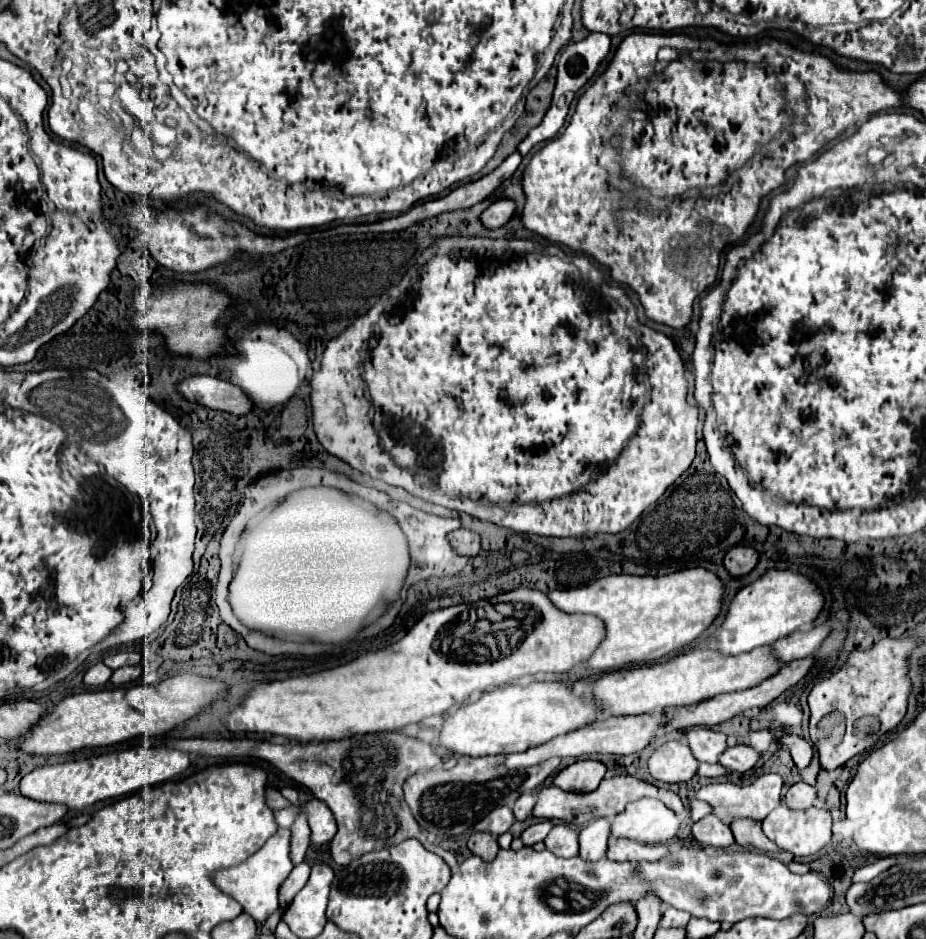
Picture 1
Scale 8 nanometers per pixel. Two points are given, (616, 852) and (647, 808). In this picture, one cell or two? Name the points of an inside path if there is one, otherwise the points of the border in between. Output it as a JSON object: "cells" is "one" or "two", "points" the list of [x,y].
{"cells":"two","points":[[611,838],[631,839],[632,841],[637,841],[643,844],[668,844]]}

